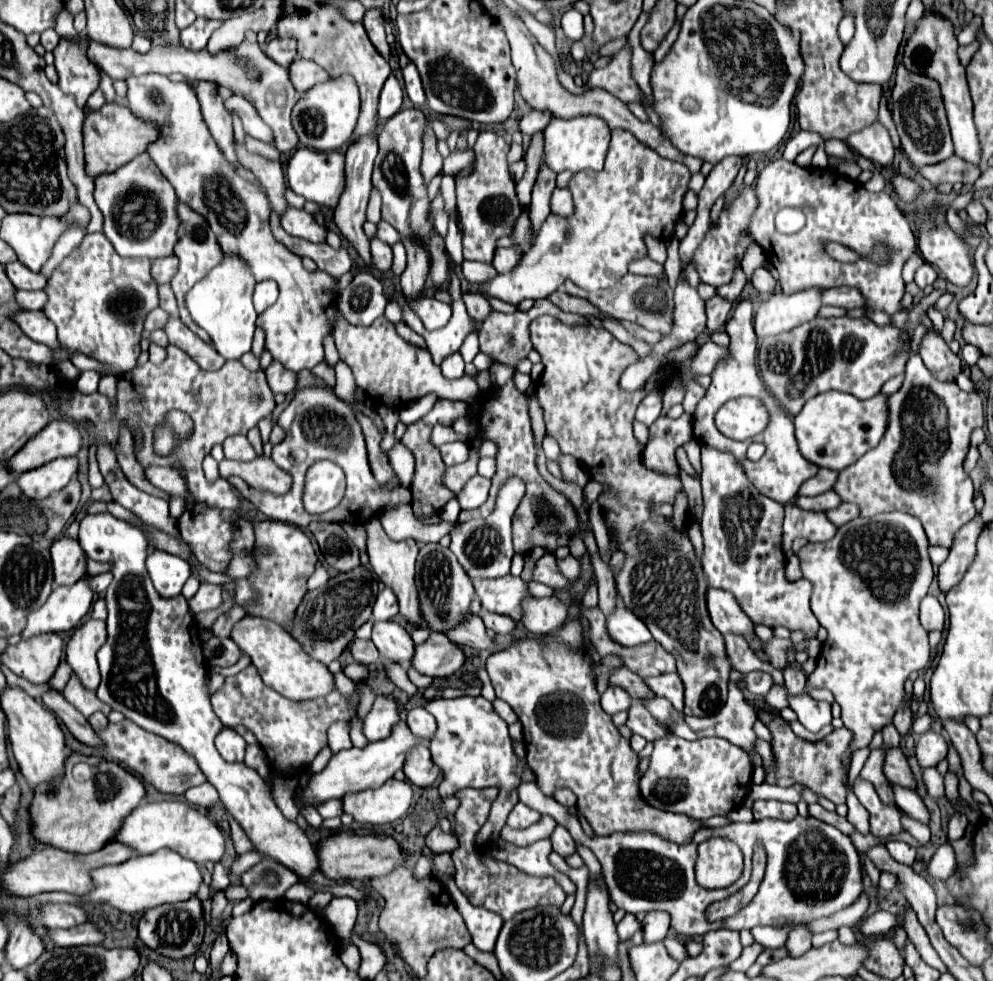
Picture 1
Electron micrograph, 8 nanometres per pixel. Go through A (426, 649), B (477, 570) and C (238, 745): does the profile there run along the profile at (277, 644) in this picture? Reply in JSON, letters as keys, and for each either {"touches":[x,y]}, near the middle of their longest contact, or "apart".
{"A":"apart","B":"apart","C":"apart"}

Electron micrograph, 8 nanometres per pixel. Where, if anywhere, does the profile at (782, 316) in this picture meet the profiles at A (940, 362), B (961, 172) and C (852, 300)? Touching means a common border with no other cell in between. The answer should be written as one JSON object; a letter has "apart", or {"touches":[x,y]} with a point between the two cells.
{"A":"apart","B":"apart","C":{"touches":[820,297]}}

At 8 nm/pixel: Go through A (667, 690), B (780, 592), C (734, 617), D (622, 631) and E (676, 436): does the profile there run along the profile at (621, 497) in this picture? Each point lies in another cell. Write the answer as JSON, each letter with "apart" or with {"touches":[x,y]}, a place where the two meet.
{"A":{"touches":[683,689]},"B":{"touches":[704,572]},"C":{"touches":[709,615]},"D":{"touches":[639,618]},"E":{"touches":[653,469]}}

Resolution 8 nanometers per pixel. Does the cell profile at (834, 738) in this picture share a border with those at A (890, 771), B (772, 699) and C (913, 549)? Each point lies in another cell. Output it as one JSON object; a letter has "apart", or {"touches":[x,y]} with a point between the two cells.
{"A":"apart","B":{"touches":[771,711]},"C":{"touches":[852,736]}}

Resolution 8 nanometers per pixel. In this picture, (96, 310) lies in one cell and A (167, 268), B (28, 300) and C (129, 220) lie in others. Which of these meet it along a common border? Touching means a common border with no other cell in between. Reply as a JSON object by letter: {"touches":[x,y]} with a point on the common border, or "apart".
{"A":{"touches":[152,274]},"B":{"touches":[46,299]},"C":{"touches":[123,255]}}

